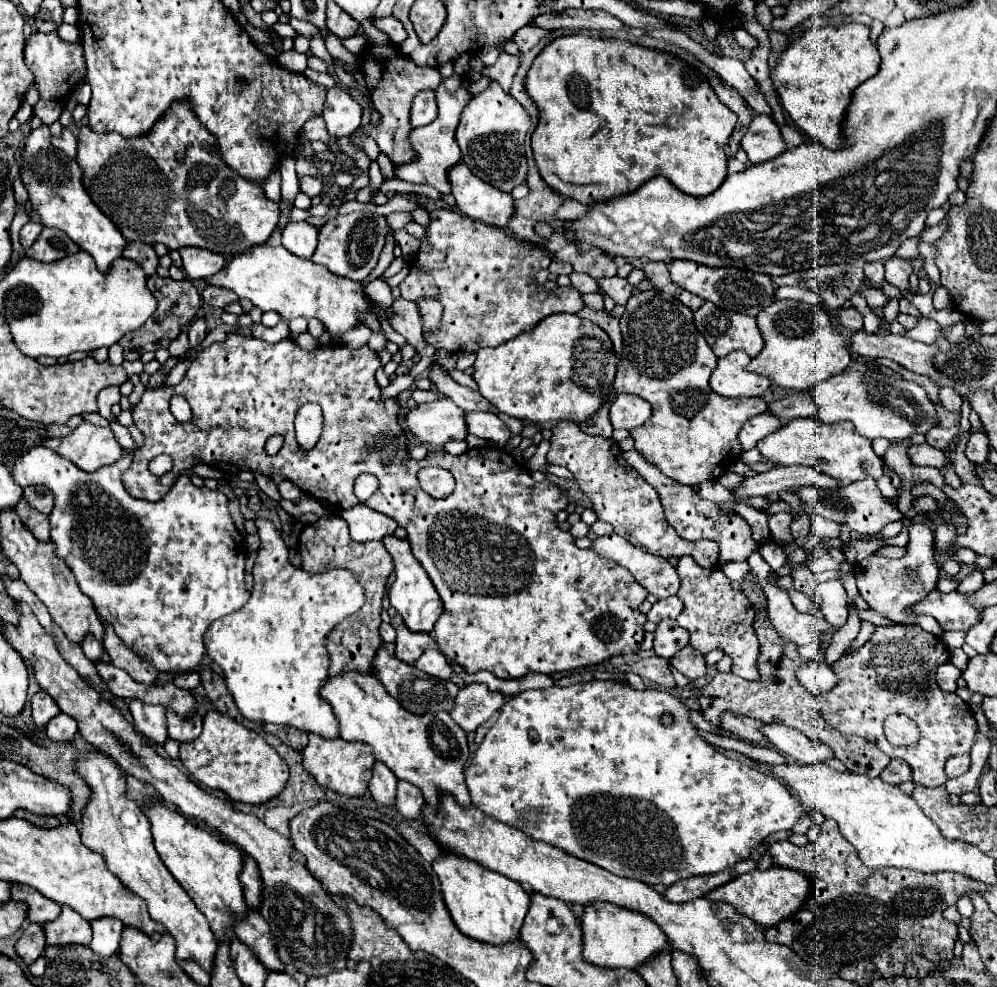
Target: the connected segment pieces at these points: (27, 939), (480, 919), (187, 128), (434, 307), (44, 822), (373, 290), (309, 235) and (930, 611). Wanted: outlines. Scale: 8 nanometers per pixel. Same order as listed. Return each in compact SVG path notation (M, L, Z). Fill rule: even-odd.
M29 923L23 935L19 937L19 941L15 943L15 951L23 959L25 965L31 965L37 957L41 957L45 951L45 935L43 935L41 925Z
M443 851L433 861L433 871L441 881L441 895L451 919L461 933L483 943L501 945L519 939L519 929L529 909L529 893L517 881L511 881L467 857Z
M187 101L171 105L171 109L167 109L167 113L163 113L163 117L153 125L151 133L147 133L143 137L123 137L117 133L95 133L87 125L81 125L79 133L77 133L77 163L83 169L83 187L91 195L93 203L119 227L119 231L123 233L123 237L127 241L143 241L149 245L163 243L169 249L203 247L203 249L209 249L215 253L223 253L229 259L229 257L235 257L235 253L245 253L247 249L251 249L255 245L265 245L269 235L277 227L279 205L265 195L261 185L251 185L251 181L243 181L243 177L239 177L239 173L227 169L227 165L223 165L223 161L219 161L219 153L215 153L215 137L211 137L211 133L207 133L205 125L197 119L195 111L191 109L191 105Z
M419 299L417 307L419 307L419 315L423 319L423 335L437 331L439 321L441 321L441 313L443 313L441 303L433 301L433 299Z
M25 809L23 811L19 811L19 813L15 813L17 817L23 817L23 819L27 819L27 821L31 821L31 823L35 823L35 825L39 825L39 827L57 827L61 821L59 821L59 817L39 817L39 815L35 815L35 813L27 813Z
M375 279L371 283L367 283L367 295L371 297L371 301L375 301L381 307L389 307L393 303L393 295L391 295L391 287L387 285L385 279Z
M287 223L287 227L281 231L281 245L303 259L311 259L315 247L317 247L317 229L309 223Z
M933 591L911 609L915 615L933 615L943 631L967 631L981 617L981 611L973 607L971 599L957 591L947 595Z

